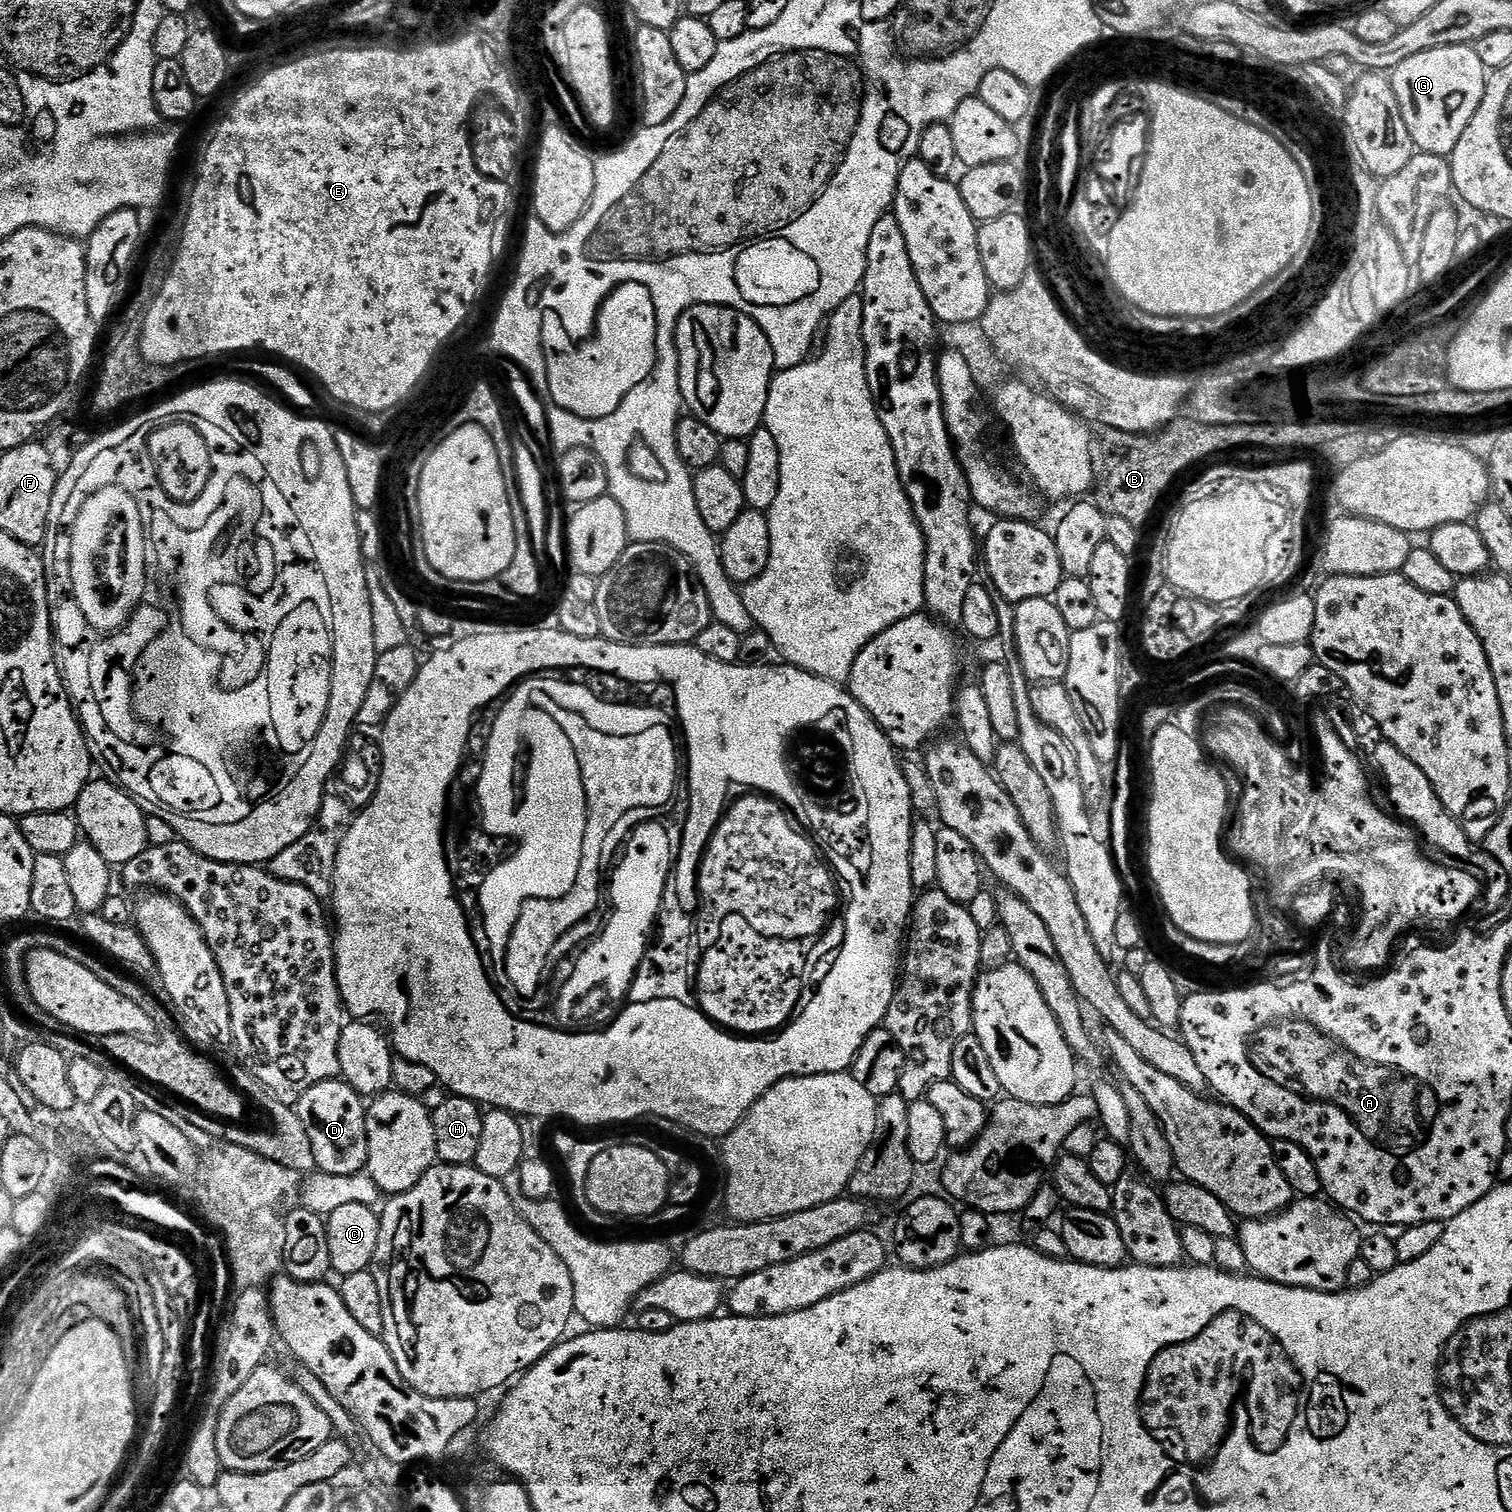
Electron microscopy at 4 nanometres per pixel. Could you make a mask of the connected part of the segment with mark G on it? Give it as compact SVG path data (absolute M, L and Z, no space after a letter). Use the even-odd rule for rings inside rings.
M1466 44L1414 54L1414 58L1406 58L1402 66L1390 73L1398 106L1402 106L1402 118L1406 118L1406 130L1410 130L1410 138L1419 151L1451 157L1458 138L1462 138L1462 130L1470 126L1470 118L1474 118L1482 102L1488 78L1489 73L1482 66L1475 47Z

